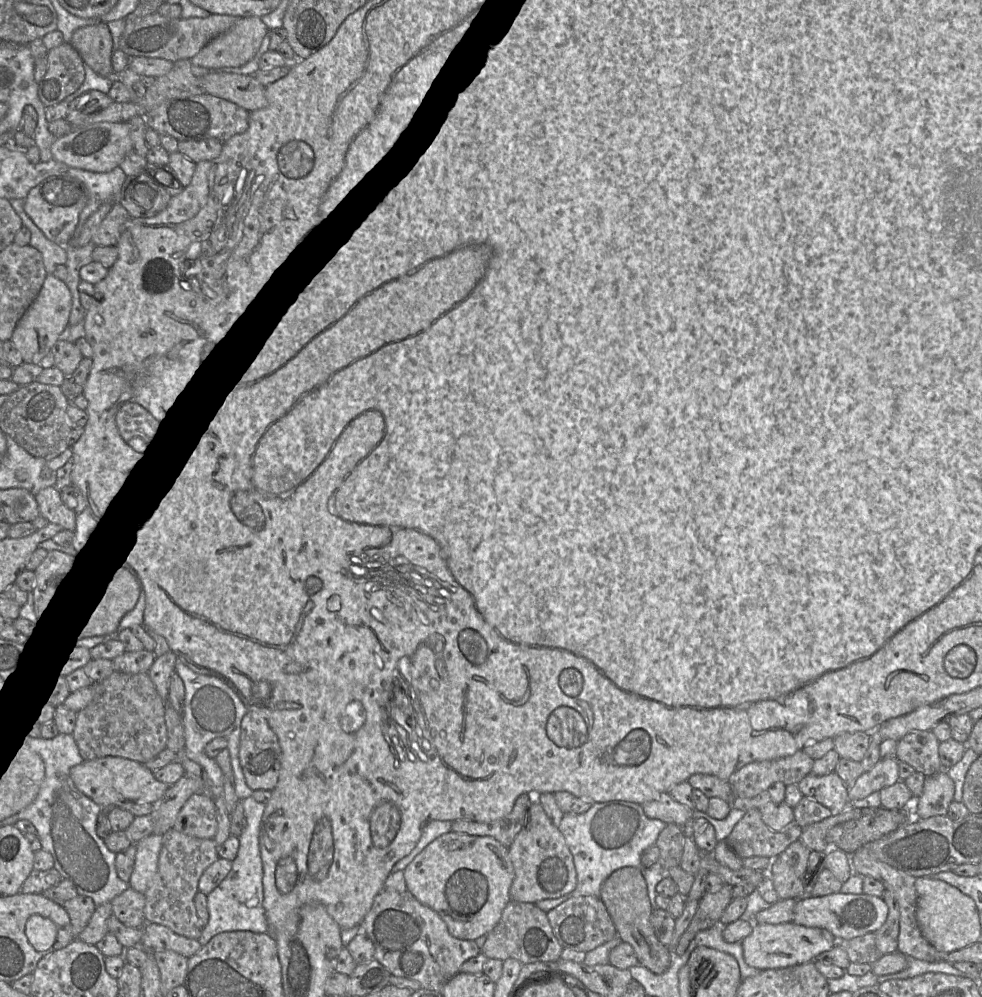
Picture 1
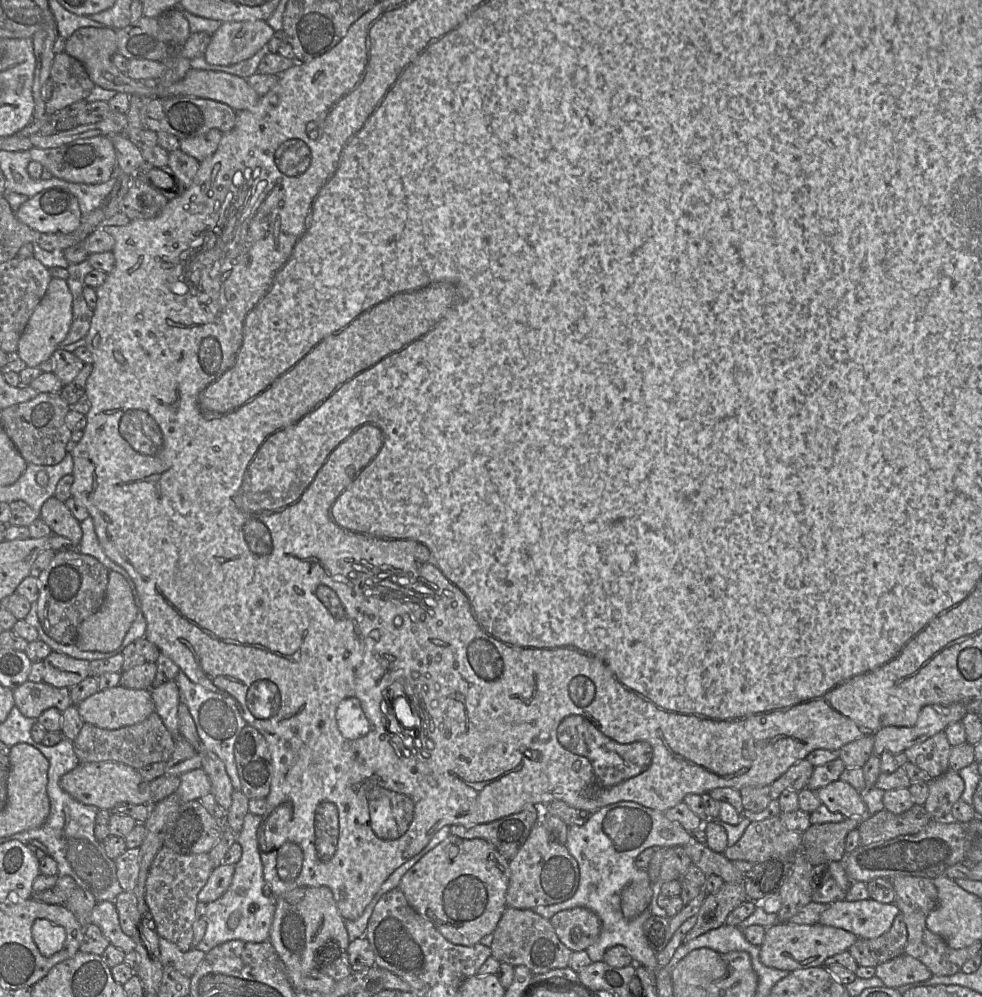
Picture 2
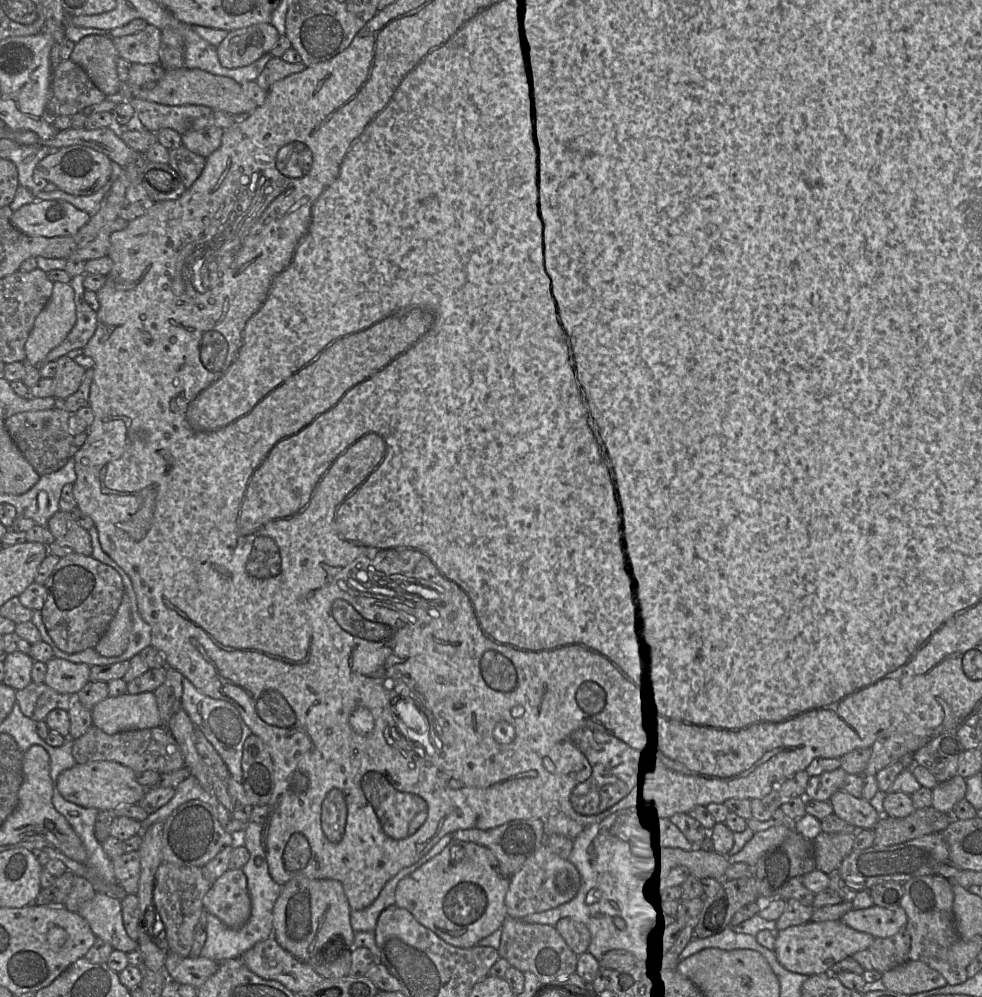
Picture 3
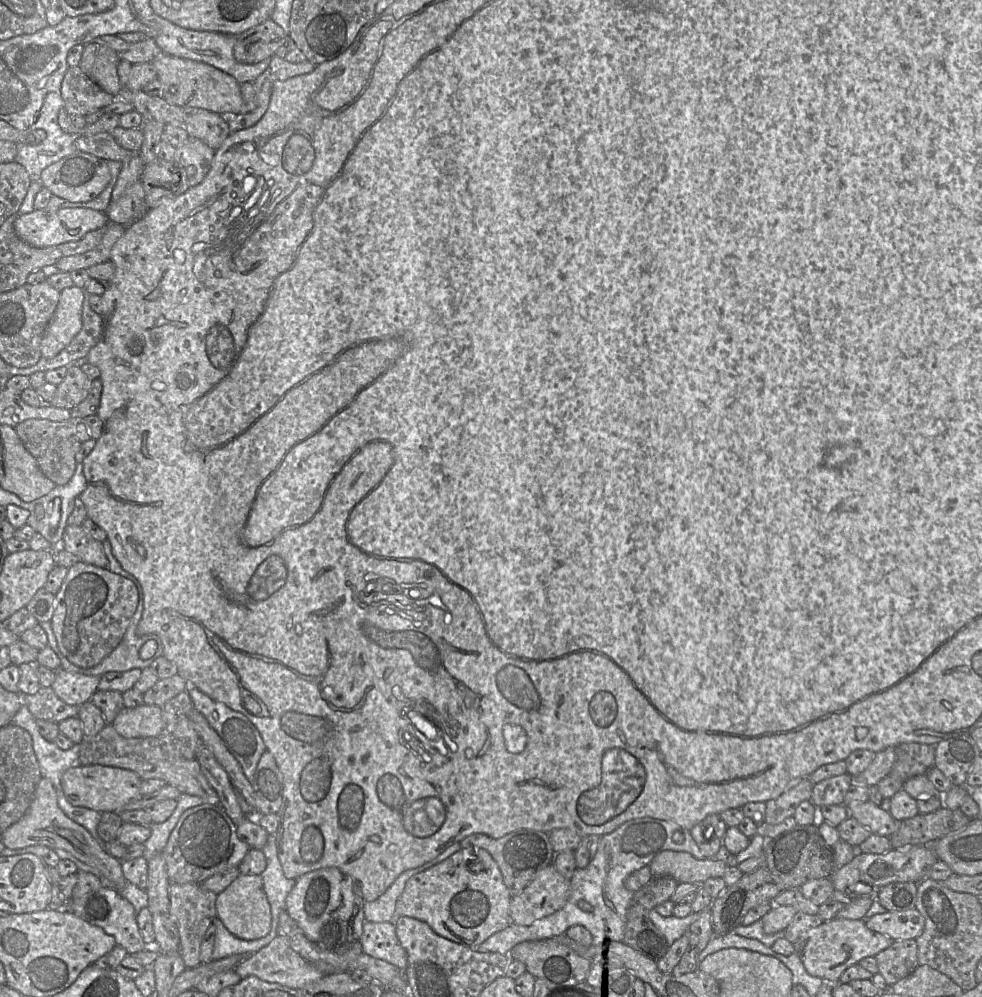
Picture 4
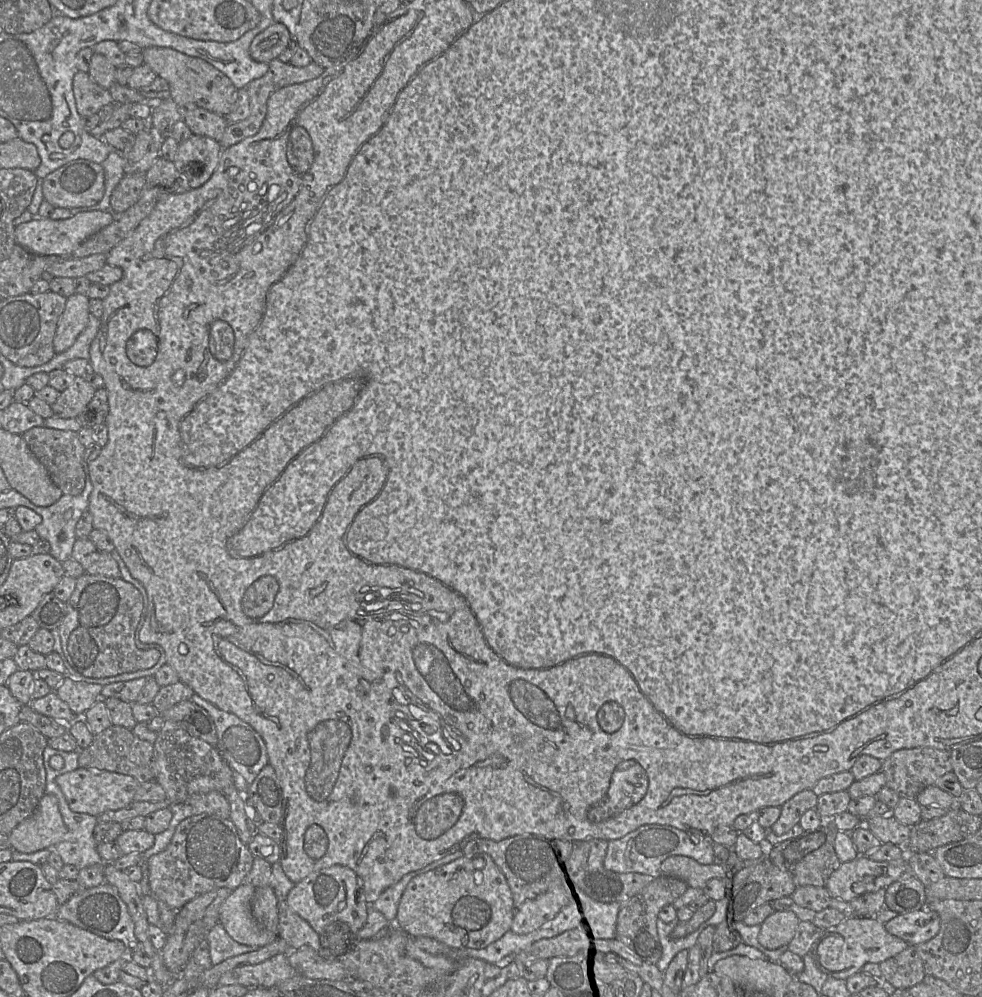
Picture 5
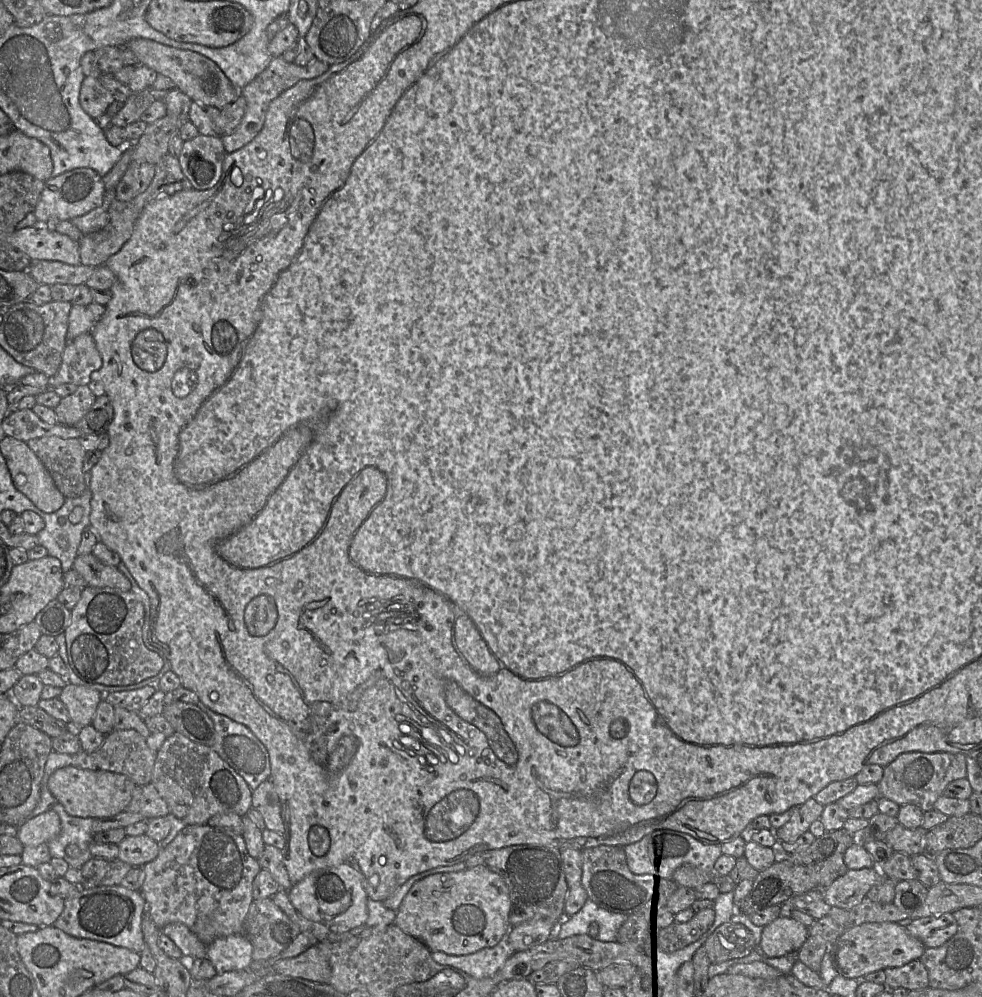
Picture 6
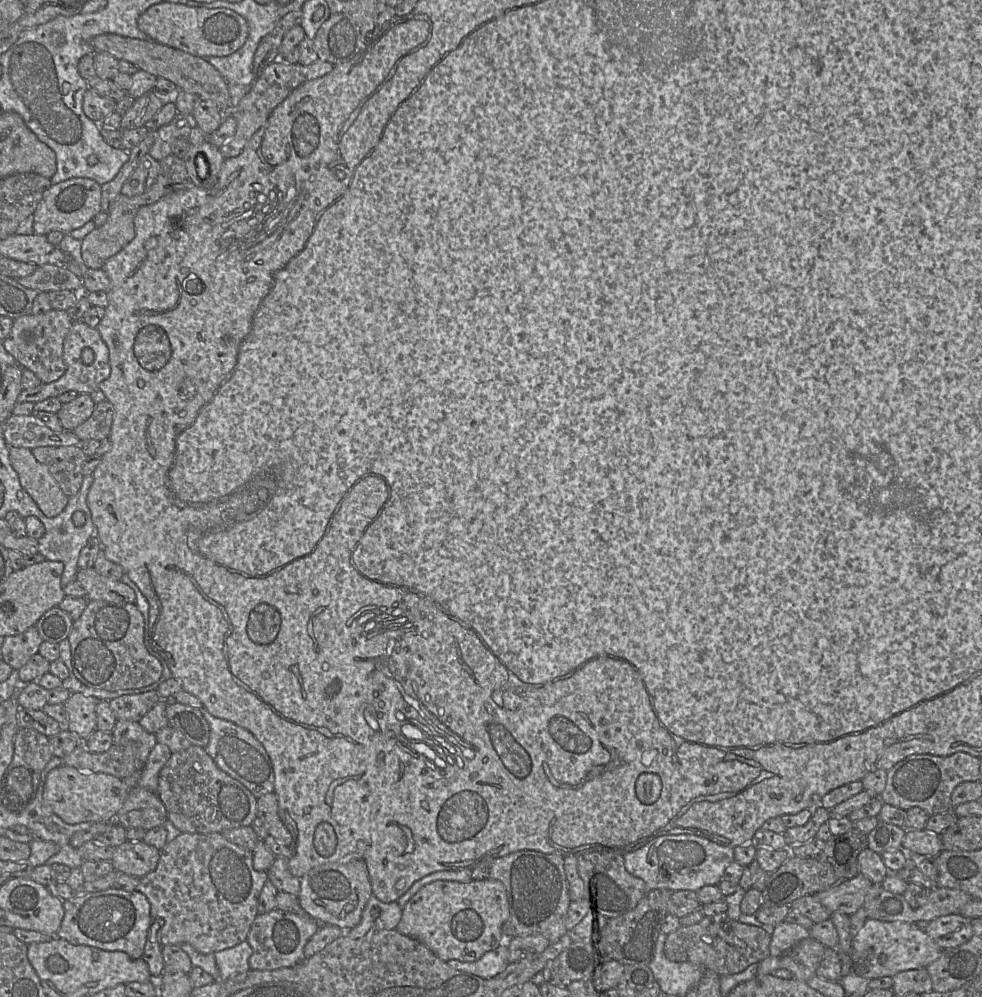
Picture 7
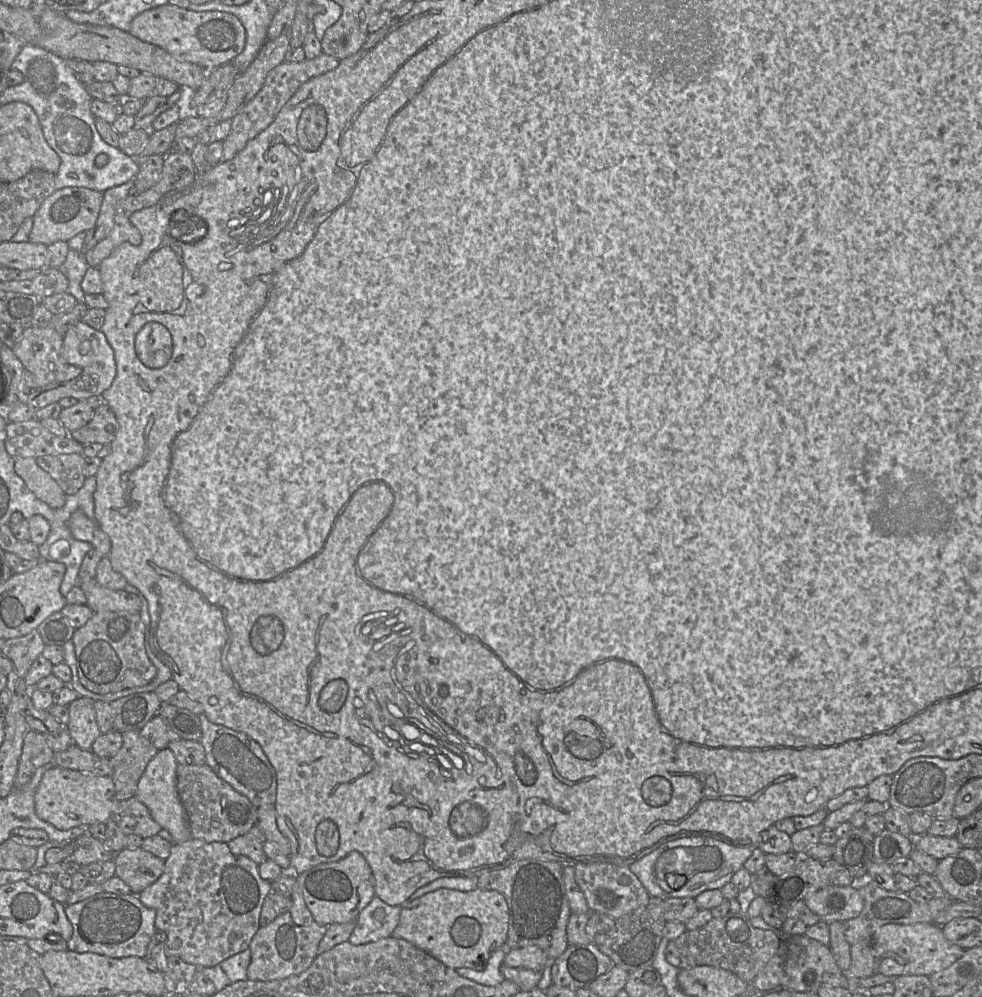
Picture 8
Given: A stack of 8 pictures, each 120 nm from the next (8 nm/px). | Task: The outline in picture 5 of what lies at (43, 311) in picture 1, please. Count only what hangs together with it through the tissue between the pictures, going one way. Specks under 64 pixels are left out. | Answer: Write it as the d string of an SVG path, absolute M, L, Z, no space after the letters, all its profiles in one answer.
M74 293L66 299L65 309L59 318L53 338L55 353L70 348L89 320L89 301L87 295Z

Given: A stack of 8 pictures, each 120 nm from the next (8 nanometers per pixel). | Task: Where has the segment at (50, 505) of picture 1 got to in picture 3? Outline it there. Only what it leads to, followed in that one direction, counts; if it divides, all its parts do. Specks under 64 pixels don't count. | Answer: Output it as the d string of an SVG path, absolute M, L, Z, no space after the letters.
M57 511L49 519L47 527L54 535L55 541L61 545L72 548L78 554L91 556L93 550L91 536L70 512Z

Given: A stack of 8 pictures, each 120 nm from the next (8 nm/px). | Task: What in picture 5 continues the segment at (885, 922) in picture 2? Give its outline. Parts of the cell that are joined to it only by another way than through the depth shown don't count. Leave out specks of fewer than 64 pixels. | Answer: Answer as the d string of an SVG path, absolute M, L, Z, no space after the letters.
M923 908L899 914L884 923L884 927L887 932L901 938L909 945L917 946L937 935L940 929L940 918L937 913Z

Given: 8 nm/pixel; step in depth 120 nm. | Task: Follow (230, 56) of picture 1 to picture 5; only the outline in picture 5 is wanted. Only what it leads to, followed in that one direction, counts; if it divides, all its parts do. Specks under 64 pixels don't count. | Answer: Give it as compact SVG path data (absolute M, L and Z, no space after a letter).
M274 22L255 36L250 45L250 56L257 62L269 63L278 58L293 39L283 23Z

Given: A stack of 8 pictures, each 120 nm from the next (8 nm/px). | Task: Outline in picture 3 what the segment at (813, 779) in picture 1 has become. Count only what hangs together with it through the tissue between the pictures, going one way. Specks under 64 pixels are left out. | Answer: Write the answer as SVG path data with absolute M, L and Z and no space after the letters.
M842 789L834 793L829 802L833 807L833 814L859 830L873 830L880 819L879 814L868 800L863 797L854 797Z

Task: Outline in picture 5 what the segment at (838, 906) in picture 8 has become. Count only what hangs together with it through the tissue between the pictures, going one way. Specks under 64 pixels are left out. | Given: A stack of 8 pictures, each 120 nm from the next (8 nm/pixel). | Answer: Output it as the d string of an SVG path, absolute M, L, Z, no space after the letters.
M866 855L841 863L829 877L826 888L832 898L851 902L859 895L885 889L893 882L911 874L906 860L874 861Z

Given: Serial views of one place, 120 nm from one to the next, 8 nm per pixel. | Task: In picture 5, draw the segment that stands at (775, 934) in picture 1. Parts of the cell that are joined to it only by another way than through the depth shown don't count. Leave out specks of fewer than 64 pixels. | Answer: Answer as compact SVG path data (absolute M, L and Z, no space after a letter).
M847 916L840 924L827 928L811 949L817 968L828 977L846 980L867 963L881 963L902 952L908 943L889 932L871 917Z

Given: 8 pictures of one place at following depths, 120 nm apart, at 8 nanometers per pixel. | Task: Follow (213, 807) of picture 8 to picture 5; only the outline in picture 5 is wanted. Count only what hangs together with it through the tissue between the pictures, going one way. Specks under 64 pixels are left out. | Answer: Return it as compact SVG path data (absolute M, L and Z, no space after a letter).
M164 721L154 748L154 780L163 787L170 804L185 803L189 796L196 793L223 793L225 788L234 785L234 771L217 747L190 735L174 721Z

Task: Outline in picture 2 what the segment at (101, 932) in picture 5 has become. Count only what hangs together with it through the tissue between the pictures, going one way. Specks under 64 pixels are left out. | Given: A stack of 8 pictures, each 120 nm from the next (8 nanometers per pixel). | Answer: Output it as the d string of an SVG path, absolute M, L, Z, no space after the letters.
M114 901L97 902L91 911L88 922L97 925L103 935L115 947L128 953L135 949L136 943L120 927L119 916Z

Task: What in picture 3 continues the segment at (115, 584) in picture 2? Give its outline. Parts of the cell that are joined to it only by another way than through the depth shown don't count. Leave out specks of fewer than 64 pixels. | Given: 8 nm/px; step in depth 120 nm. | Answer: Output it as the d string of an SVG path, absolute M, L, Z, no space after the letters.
M124 592L121 604L110 622L108 629L95 646L94 650L105 657L119 656L125 652L130 640L132 619L129 597Z

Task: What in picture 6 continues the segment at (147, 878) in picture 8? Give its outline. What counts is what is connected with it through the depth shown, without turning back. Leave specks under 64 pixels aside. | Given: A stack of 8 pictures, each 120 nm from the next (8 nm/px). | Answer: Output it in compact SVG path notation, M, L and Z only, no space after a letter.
M146 834L126 836L118 845L118 859L132 867L142 867L157 857L160 847Z

